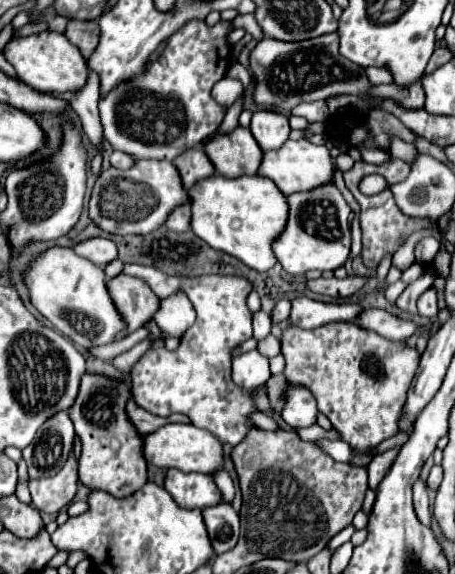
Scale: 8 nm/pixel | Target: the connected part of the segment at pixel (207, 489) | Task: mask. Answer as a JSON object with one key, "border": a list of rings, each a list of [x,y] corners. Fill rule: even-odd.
{"border":[[[169,469],[165,489],[171,493],[175,503],[185,509],[205,509],[223,501],[213,477],[205,477],[203,473],[181,473],[177,469]]]}

